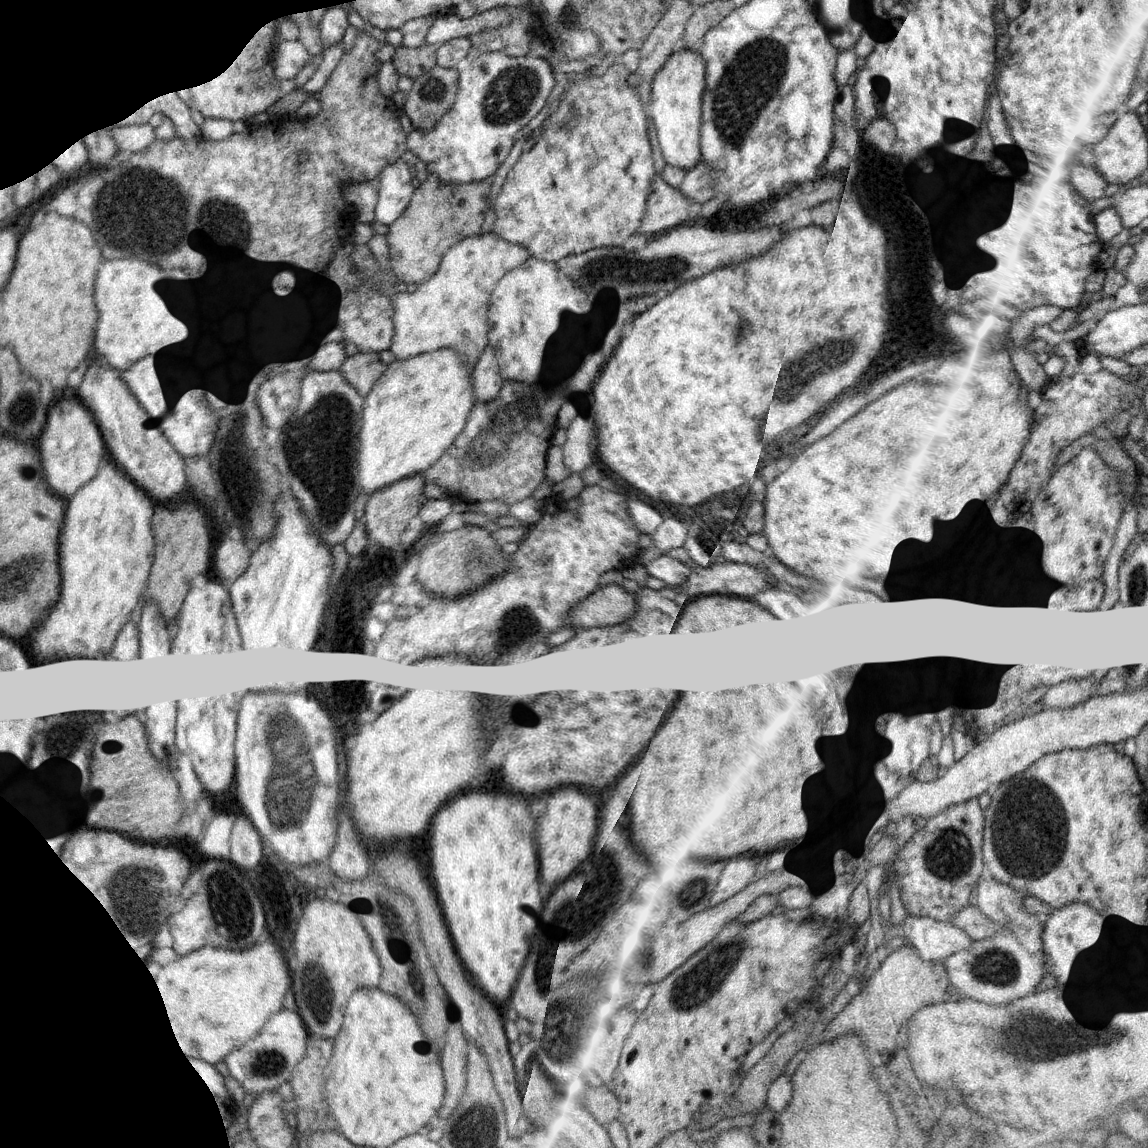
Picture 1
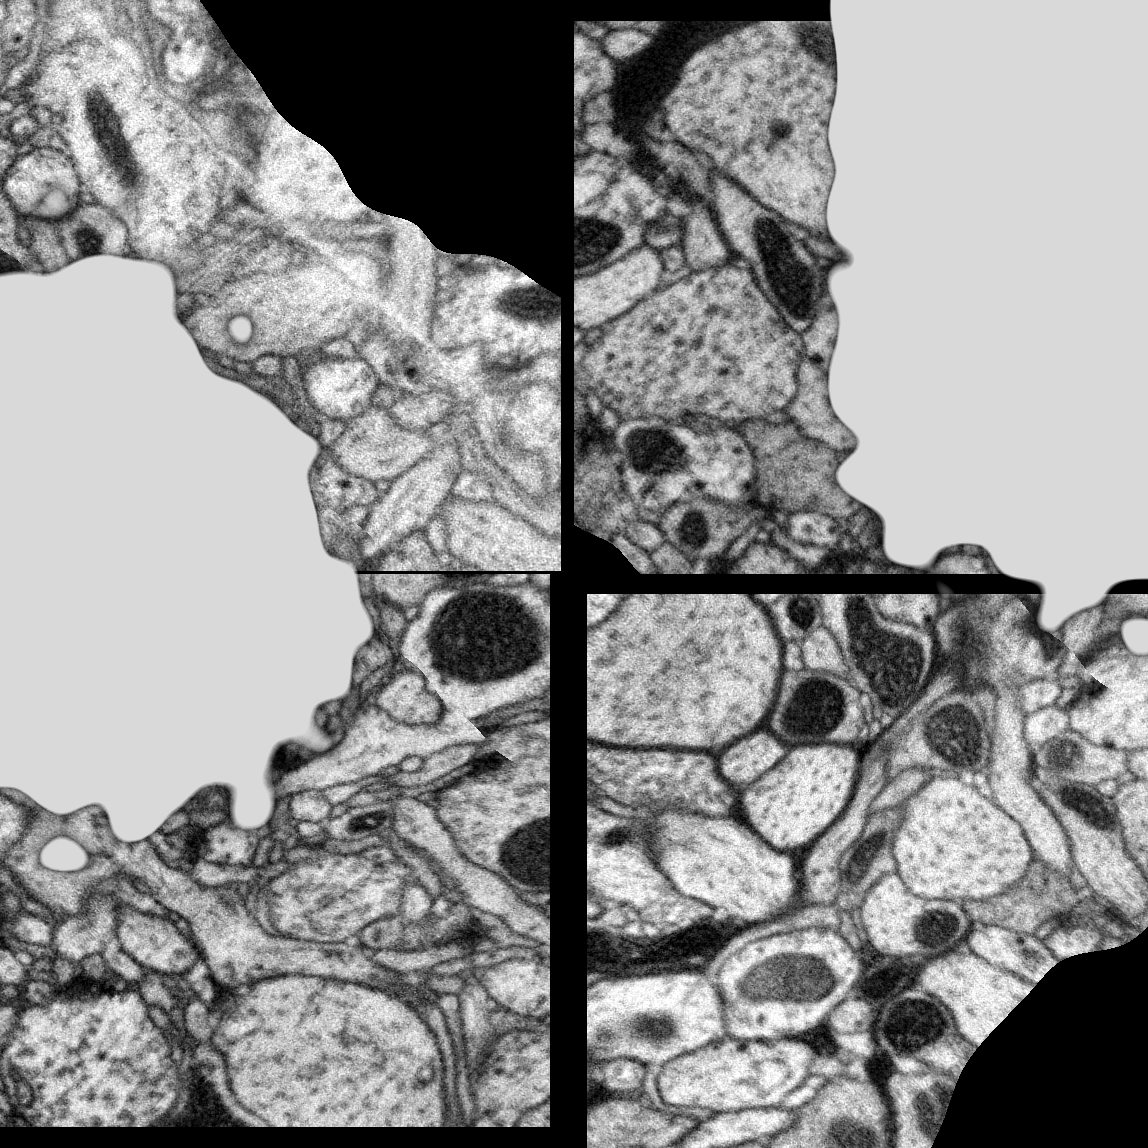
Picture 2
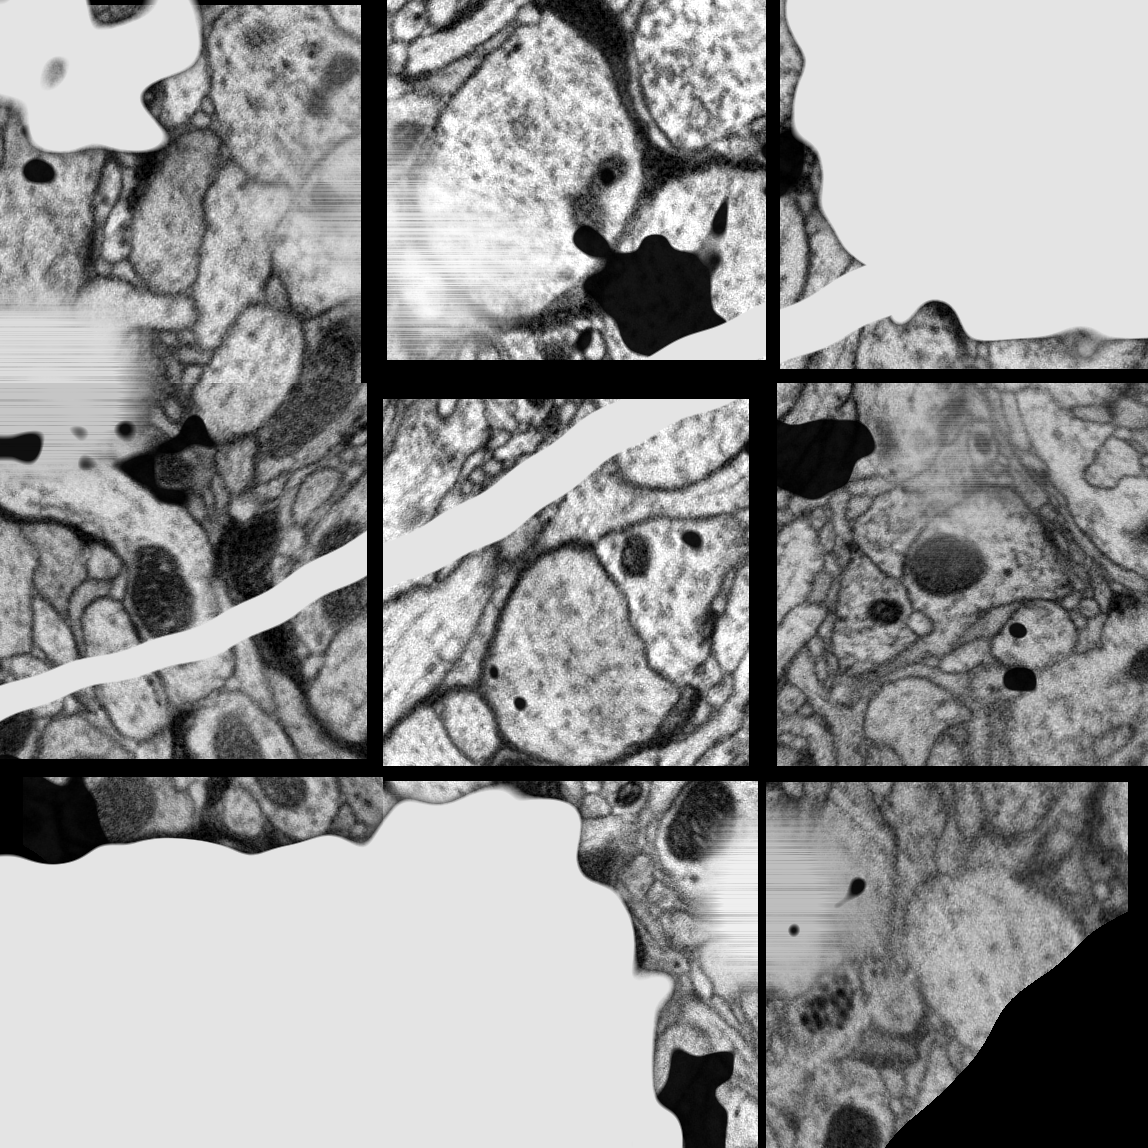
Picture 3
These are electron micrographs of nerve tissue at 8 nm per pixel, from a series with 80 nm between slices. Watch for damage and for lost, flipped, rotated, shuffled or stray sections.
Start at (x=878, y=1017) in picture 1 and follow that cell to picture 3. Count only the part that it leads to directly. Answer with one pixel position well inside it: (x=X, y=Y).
(x=905, y=712)

